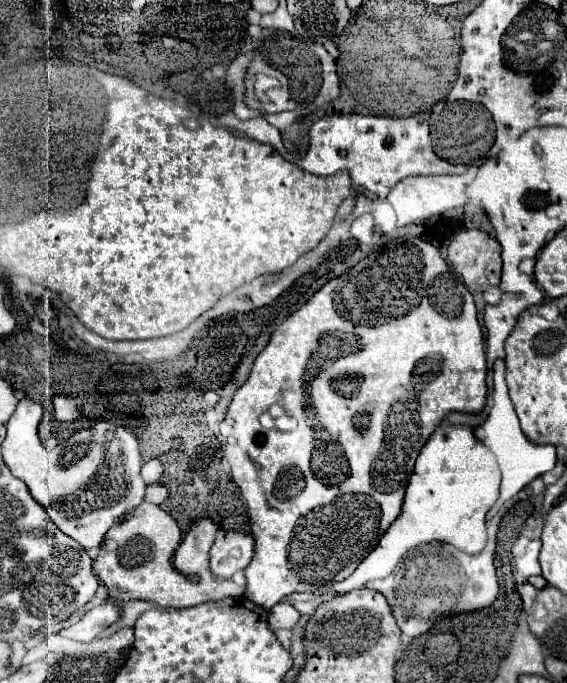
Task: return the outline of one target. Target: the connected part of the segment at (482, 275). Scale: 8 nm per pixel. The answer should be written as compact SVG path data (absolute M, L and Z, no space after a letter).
M479 229L459 231L449 243L447 261L471 291L485 291L499 285L501 245Z

